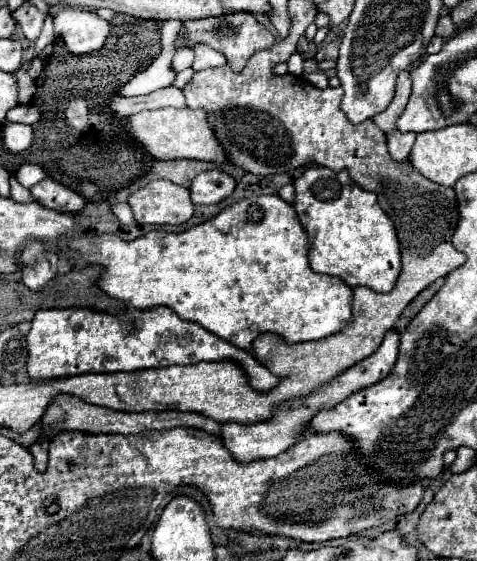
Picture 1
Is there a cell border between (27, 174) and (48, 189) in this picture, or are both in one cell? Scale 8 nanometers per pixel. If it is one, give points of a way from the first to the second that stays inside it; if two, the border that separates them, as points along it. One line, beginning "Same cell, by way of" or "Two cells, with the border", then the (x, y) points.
Two cells, with the border (30, 189), (34, 185), (36, 185), (36, 183), (40, 183), (40, 181), (43, 181), (45, 178), (48, 177)

